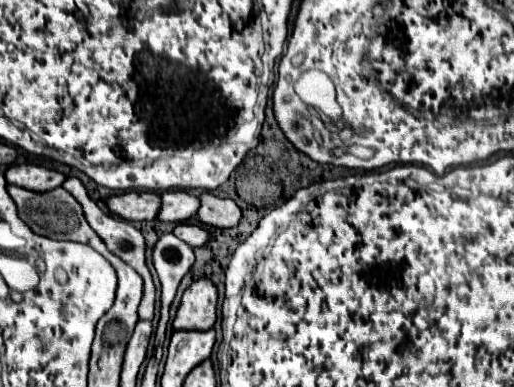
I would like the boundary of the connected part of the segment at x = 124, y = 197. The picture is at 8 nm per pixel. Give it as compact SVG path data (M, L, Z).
M127 191L107 197L109 213L127 221L151 221L159 213L159 195L151 191Z

